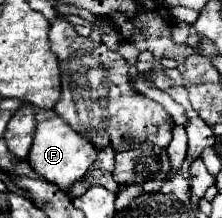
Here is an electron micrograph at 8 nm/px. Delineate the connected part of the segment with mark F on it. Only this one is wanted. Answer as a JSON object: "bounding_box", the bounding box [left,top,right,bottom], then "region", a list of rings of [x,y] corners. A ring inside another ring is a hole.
{"bounding_box":[27,119,97,193],"region":[[[49,119],[37,125],[27,161],[35,173],[39,173],[43,179],[47,179],[49,183],[57,185],[61,191],[67,193],[77,181],[83,179],[87,169],[93,165],[95,157],[97,149],[93,147],[91,141],[85,141],[85,137],[69,129],[69,125],[65,125],[61,119]]]}

